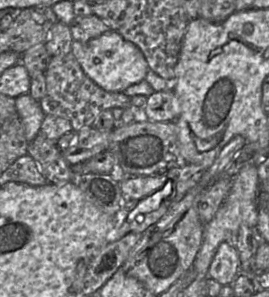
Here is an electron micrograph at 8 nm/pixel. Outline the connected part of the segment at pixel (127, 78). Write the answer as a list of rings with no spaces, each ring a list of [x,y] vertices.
[[[109,30],[102,36],[85,43],[74,40],[71,45],[71,52],[84,73],[108,92],[124,92],[128,87],[145,80],[149,71],[148,63],[142,51],[113,30]]]

